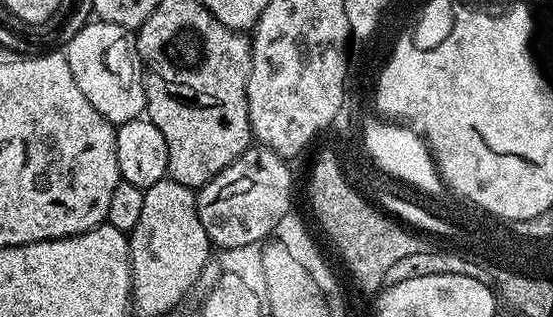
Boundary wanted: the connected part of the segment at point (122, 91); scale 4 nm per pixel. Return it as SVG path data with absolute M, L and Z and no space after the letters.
M93 19L67 45L64 50L71 75L79 83L87 103L103 115L112 125L119 126L138 120L145 113L145 74L136 36L115 23Z

